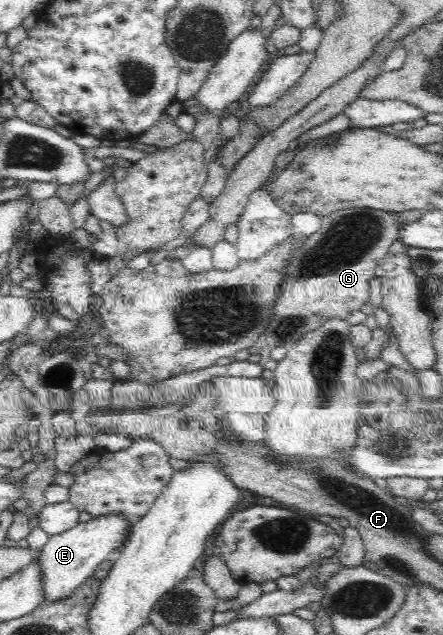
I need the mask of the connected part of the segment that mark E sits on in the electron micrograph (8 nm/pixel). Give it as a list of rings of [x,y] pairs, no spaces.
[[[108,513],[108,515],[92,517],[87,522],[80,522],[76,527],[60,532],[60,535],[53,535],[37,552],[41,575],[43,575],[45,601],[58,601],[68,597],[84,583],[85,579],[92,577],[100,563],[118,553],[128,539],[131,527],[125,515]]]

